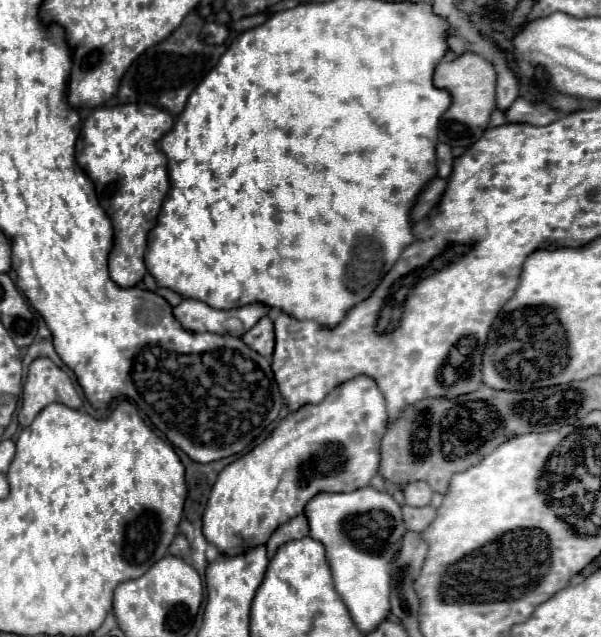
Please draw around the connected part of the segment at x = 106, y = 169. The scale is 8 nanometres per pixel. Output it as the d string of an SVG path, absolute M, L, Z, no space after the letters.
M151 105L99 107L85 119L75 145L77 165L95 183L99 203L113 223L109 275L119 287L135 287L147 273L147 235L157 223L161 201L169 191L167 157L159 149L159 139L169 129L171 115Z

